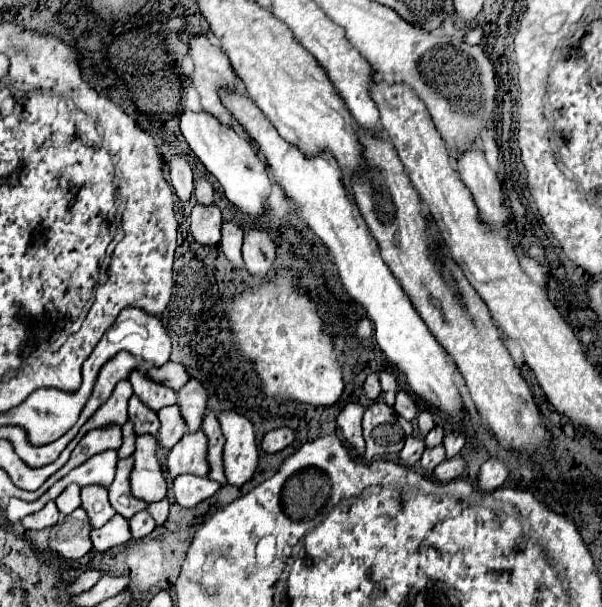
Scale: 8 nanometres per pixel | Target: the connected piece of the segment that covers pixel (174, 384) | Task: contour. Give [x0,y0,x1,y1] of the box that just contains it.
[143,361,189,391]

